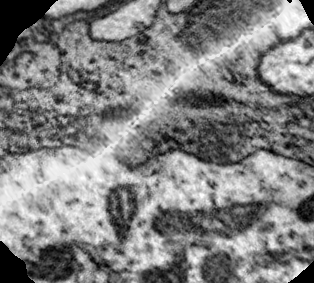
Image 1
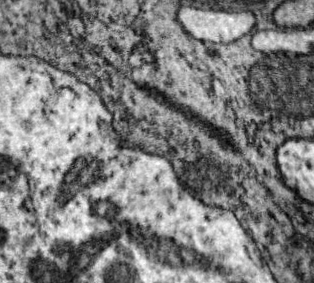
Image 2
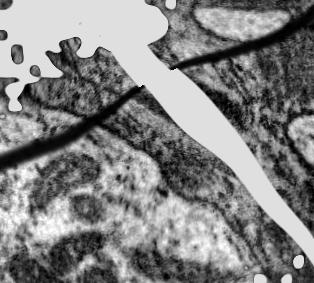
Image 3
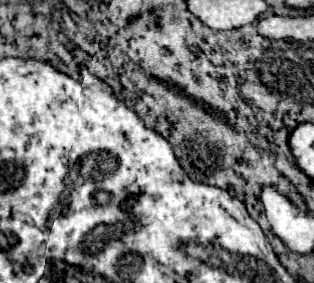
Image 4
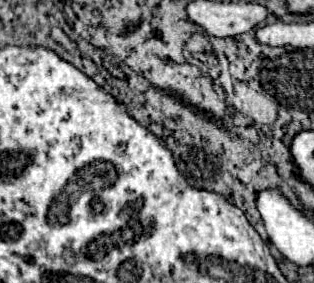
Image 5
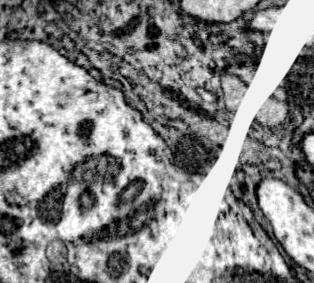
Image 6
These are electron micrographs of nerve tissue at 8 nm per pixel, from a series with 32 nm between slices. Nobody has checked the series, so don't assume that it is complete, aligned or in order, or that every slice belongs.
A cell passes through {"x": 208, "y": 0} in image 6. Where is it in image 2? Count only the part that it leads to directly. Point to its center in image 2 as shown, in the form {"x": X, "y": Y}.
{"x": 210, "y": 26}

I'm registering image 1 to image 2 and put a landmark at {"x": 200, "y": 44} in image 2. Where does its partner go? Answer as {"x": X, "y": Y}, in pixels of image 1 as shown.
{"x": 128, "y": 41}

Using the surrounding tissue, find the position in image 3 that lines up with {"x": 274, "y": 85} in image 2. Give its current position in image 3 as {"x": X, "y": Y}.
{"x": 286, "y": 59}

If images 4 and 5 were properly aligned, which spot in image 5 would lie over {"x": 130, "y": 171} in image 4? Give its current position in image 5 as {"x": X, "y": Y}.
{"x": 128, "y": 180}

